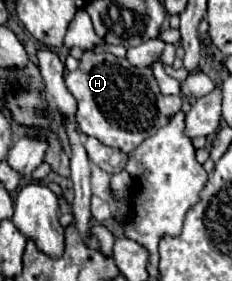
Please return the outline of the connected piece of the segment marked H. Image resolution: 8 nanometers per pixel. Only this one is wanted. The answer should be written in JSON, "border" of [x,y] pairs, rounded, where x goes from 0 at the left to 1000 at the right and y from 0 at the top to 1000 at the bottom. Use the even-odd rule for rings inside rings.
{"border":[[[362,181],[345,238],[284,260],[276,288],[336,359],[328,431],[345,466],[534,544],[578,537],[621,495],[655,488],[784,381],[784,345],[690,331],[655,246],[595,246],[552,210],[509,210],[483,189]]]}

